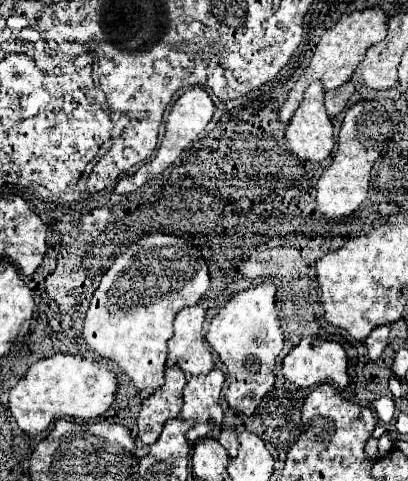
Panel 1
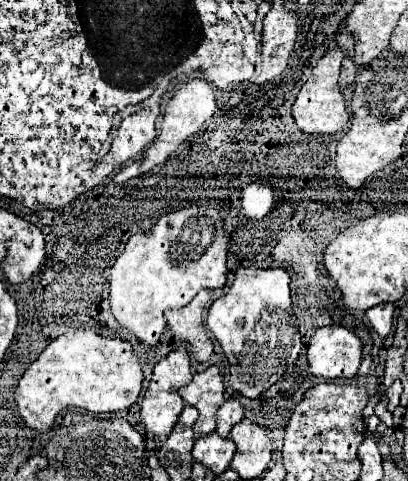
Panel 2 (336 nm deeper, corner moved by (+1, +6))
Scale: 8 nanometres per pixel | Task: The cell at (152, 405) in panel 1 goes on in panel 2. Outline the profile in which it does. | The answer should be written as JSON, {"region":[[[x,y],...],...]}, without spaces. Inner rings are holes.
{"region":[[[177,348],[177,350],[169,352],[163,360],[159,360],[155,364],[149,388],[147,388],[147,392],[143,396],[143,402],[141,402],[141,418],[143,418],[143,424],[145,424],[147,432],[151,432],[159,438],[167,438],[171,434],[173,426],[177,424],[177,418],[179,418],[181,410],[185,408],[185,402],[181,400],[177,390],[181,386],[189,384],[191,380],[193,380],[193,374],[191,374],[191,364],[189,364],[189,354],[187,354],[185,348]]]}

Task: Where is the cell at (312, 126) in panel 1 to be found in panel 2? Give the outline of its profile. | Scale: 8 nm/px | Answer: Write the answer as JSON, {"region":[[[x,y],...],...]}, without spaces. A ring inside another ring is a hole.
{"region":[[[341,50],[327,52],[317,62],[317,66],[313,68],[311,78],[303,84],[301,92],[297,94],[297,100],[295,100],[293,108],[291,108],[291,112],[293,112],[295,124],[307,136],[313,136],[313,138],[317,138],[317,136],[339,136],[339,130],[349,120],[349,112],[347,112],[345,104],[343,104],[343,94],[341,94],[339,84],[337,84],[341,60],[343,60],[343,52]]]}

